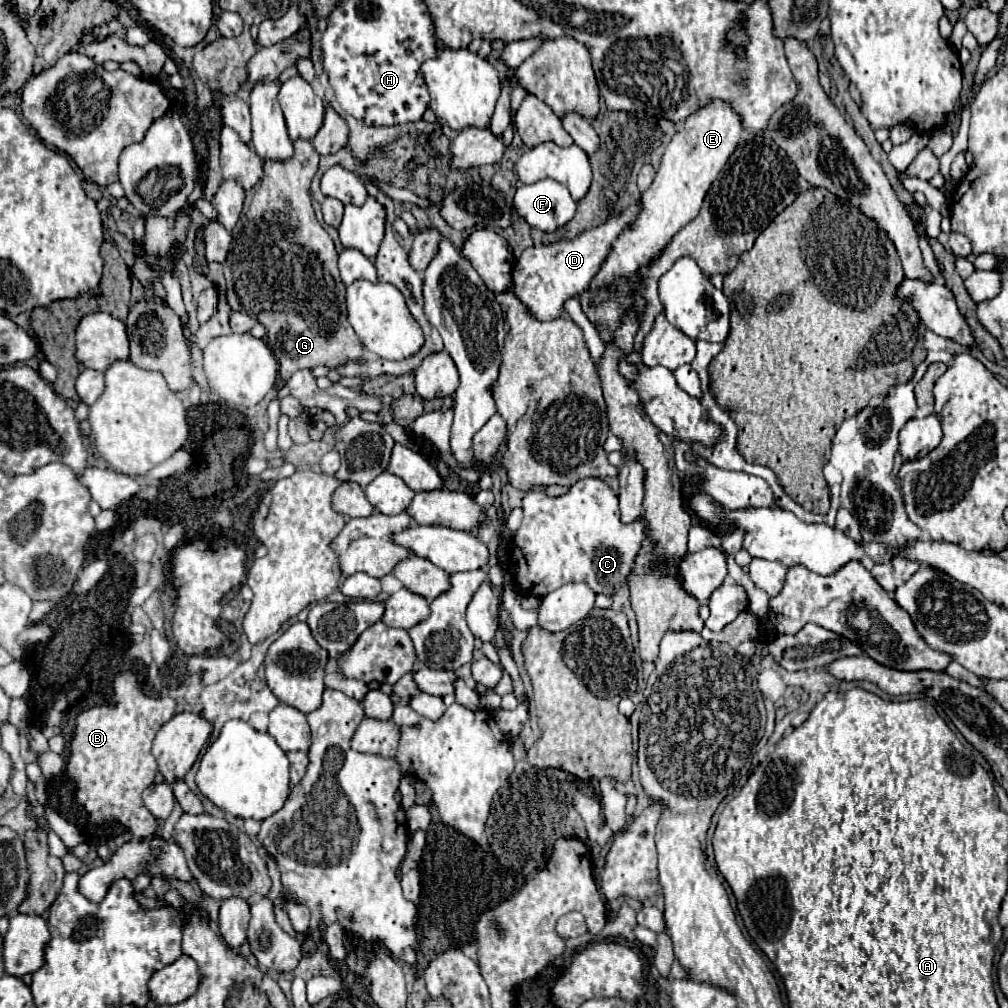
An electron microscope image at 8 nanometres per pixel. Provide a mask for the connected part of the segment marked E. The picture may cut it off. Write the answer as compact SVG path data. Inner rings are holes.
M712 98L706 106L690 114L690 118L686 118L678 126L676 136L668 144L652 186L642 194L642 212L638 220L620 234L610 256L606 258L590 286L612 288L614 280L618 278L634 278L638 268L646 266L662 252L670 238L698 216L710 184L726 166L742 134L744 126L740 114L734 110L732 102L726 102L722 98Z

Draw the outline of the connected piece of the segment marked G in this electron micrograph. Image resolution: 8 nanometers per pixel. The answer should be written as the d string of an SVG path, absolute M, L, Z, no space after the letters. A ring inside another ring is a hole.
M296 140L294 156L286 162L264 160L262 186L246 212L244 230L232 230L232 248L224 264L228 304L234 310L256 316L266 326L266 340L280 362L282 380L288 380L302 368L328 366L334 370L348 360L364 362L364 346L358 342L350 322L346 322L346 286L338 274L338 250L330 234L318 224L310 202L310 182L316 170L318 152L310 140Z

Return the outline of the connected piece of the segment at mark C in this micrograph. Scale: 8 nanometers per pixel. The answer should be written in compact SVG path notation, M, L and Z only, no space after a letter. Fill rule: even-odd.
M584 478L576 482L564 496L550 498L542 490L530 490L522 500L524 520L514 536L514 574L516 584L524 594L540 596L558 590L560 586L568 582L586 582L596 594L614 594L618 586L626 584L626 576L632 570L634 558L640 550L640 544L644 540L644 522L638 518L632 524L620 522L620 510L618 510L618 496L608 488L604 480L598 478Z

